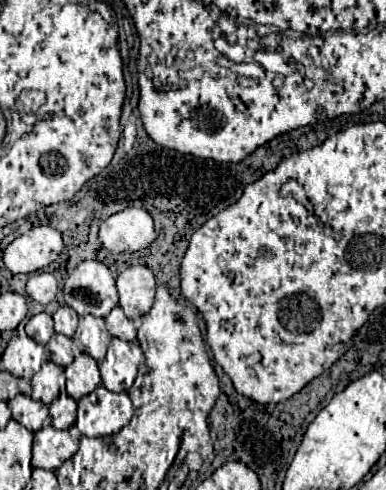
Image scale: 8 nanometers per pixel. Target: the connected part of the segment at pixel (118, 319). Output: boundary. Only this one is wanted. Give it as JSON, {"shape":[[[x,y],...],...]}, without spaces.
{"shape":[[[116,306],[104,320],[106,320],[106,328],[112,336],[116,336],[120,340],[136,340],[136,328],[134,328],[132,320],[126,318],[126,314],[122,312],[120,306]]]}

